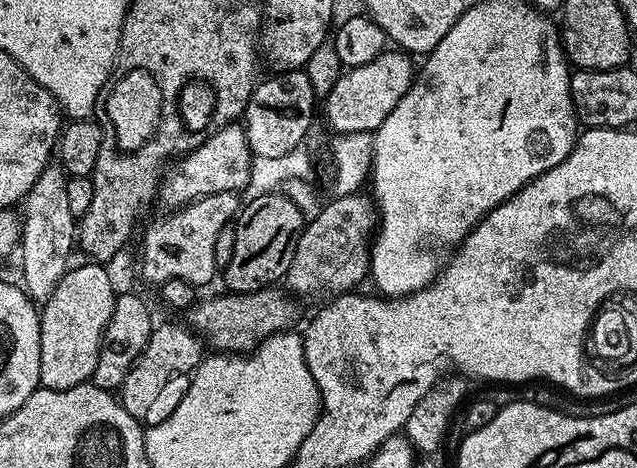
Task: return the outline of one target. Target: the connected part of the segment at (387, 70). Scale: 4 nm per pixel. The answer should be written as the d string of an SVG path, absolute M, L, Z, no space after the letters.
M387 49L380 57L376 57L376 61L368 61L368 65L343 70L324 97L326 119L330 122L331 132L347 135L357 131L377 131L388 113L396 109L404 93L408 93L413 85L416 78L416 63L414 67L413 62L415 60L409 54L398 49Z

